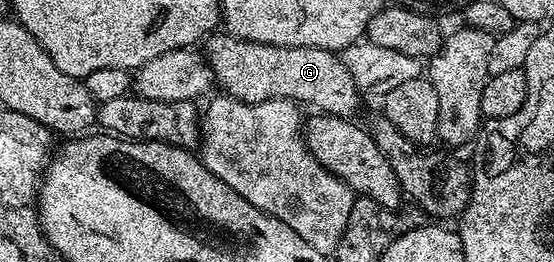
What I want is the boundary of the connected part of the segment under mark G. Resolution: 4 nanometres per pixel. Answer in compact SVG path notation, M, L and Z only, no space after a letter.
M215 33L206 40L205 58L211 64L211 74L218 90L232 99L246 103L260 103L269 99L291 99L294 103L315 107L316 112L351 119L359 111L361 92L353 85L349 69L345 69L342 58L336 52L316 47L286 47L285 45L265 45L248 39L238 39L230 33Z

